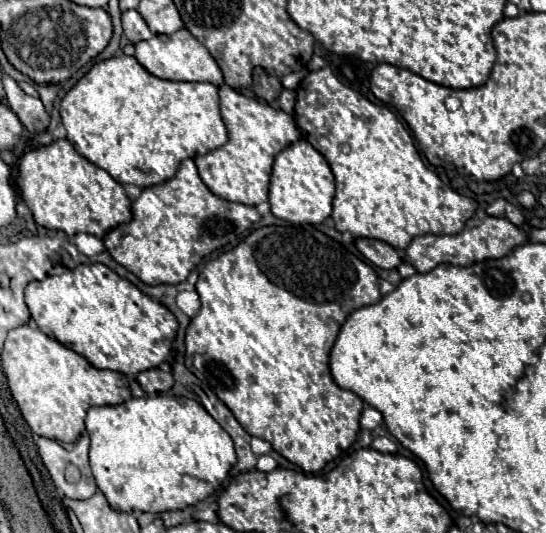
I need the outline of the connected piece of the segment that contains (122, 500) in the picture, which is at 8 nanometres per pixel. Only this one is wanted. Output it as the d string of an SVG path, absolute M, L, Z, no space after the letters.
M155 396L131 398L117 406L93 406L85 418L91 436L89 462L99 490L117 512L173 512L195 505L221 488L229 470L237 462L231 436L195 400Z

